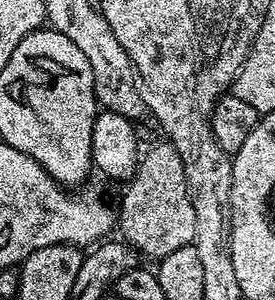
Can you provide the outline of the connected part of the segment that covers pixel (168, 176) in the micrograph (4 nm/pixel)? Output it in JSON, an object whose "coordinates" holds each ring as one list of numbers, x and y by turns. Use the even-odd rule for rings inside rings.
{"coordinates":[[167,139,141,156,135,173,123,189,120,209,118,205,118,233,120,229,119,236,133,245,141,258,159,259,195,242,192,190,186,183,182,159]]}

